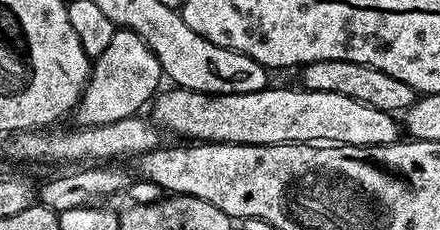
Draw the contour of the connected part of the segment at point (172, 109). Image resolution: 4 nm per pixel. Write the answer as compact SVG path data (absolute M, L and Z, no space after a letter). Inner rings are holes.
M270 85L259 93L231 93L230 95L208 95L207 93L199 93L198 91L183 91L180 89L162 90L160 94L152 100L151 114L152 122L156 123L162 129L174 131L177 135L182 135L185 141L200 141L203 143L250 143L251 145L271 145L272 143L311 143L314 145L344 145L346 147L378 147L379 145L387 145L388 143L398 142L397 127L399 131L399 123L397 123L392 114L383 109L371 109L371 105L363 105L359 101L355 101L351 97L343 97L343 93L315 93L293 87L276 87Z

